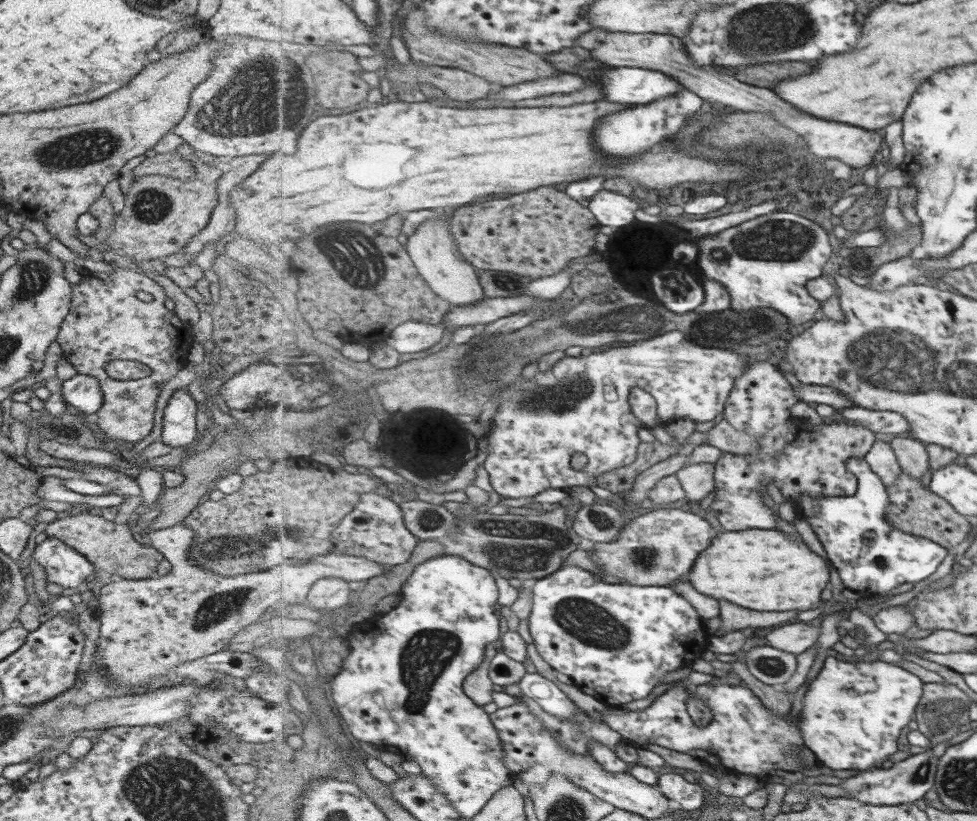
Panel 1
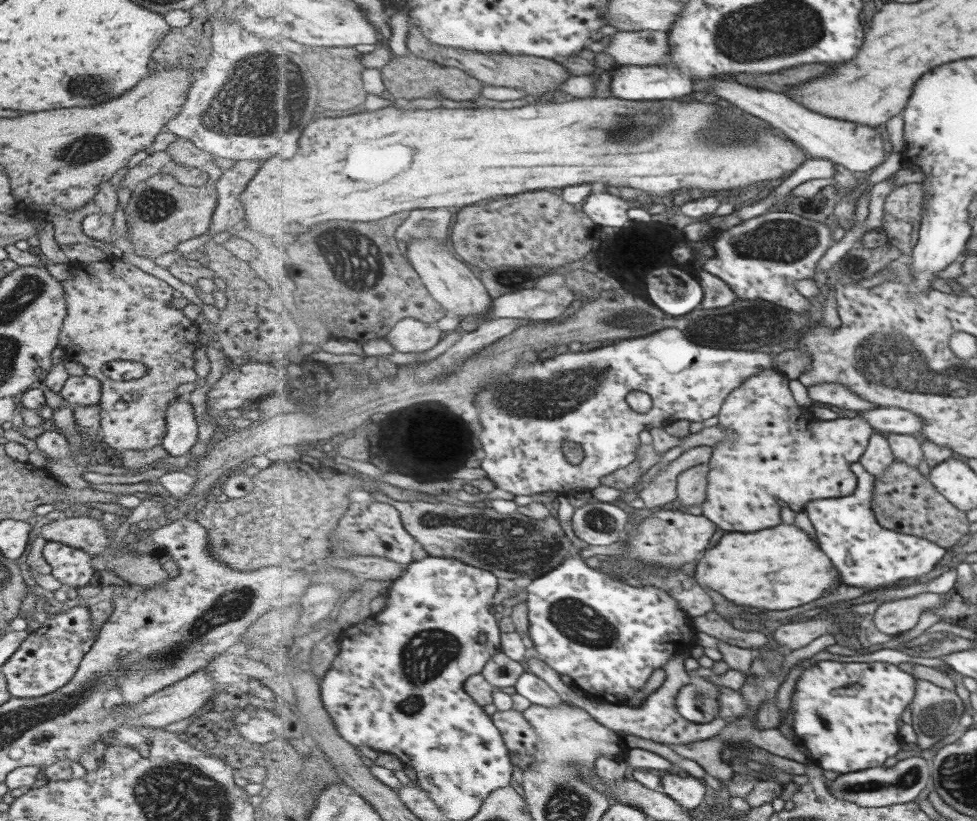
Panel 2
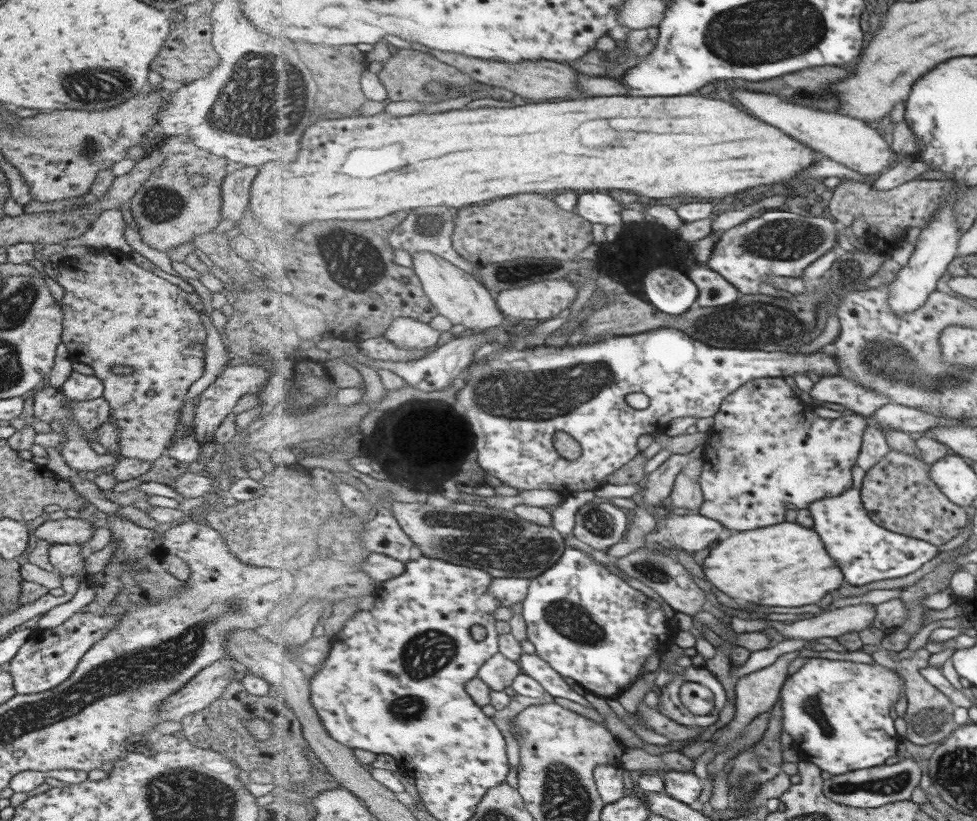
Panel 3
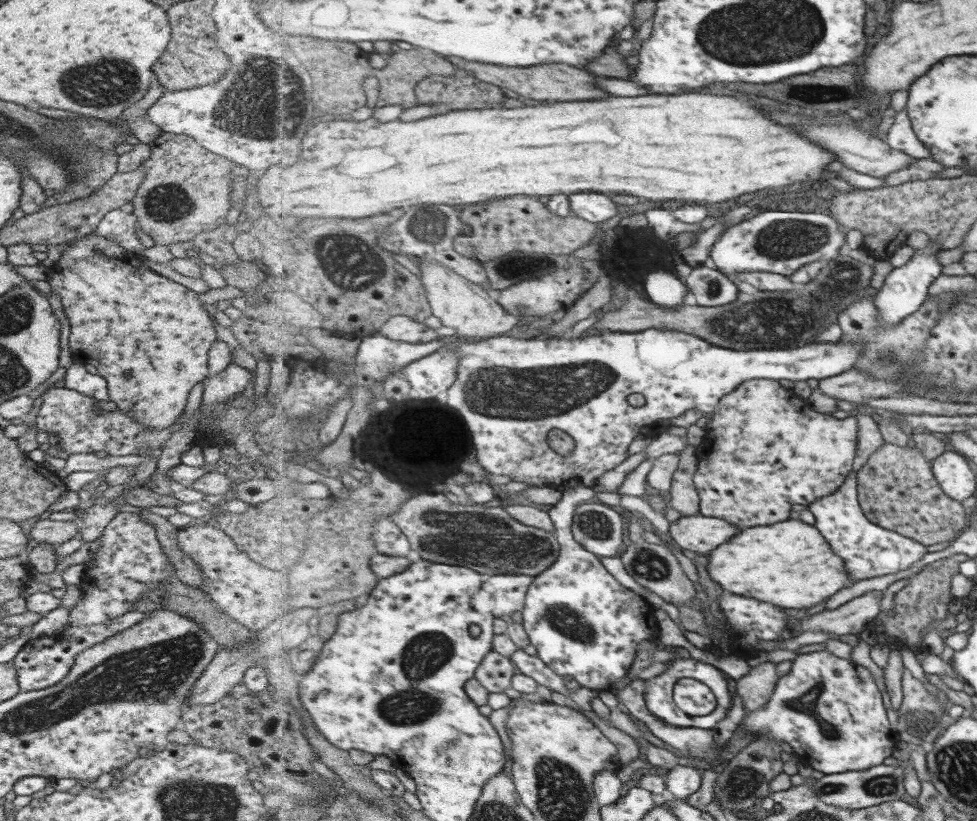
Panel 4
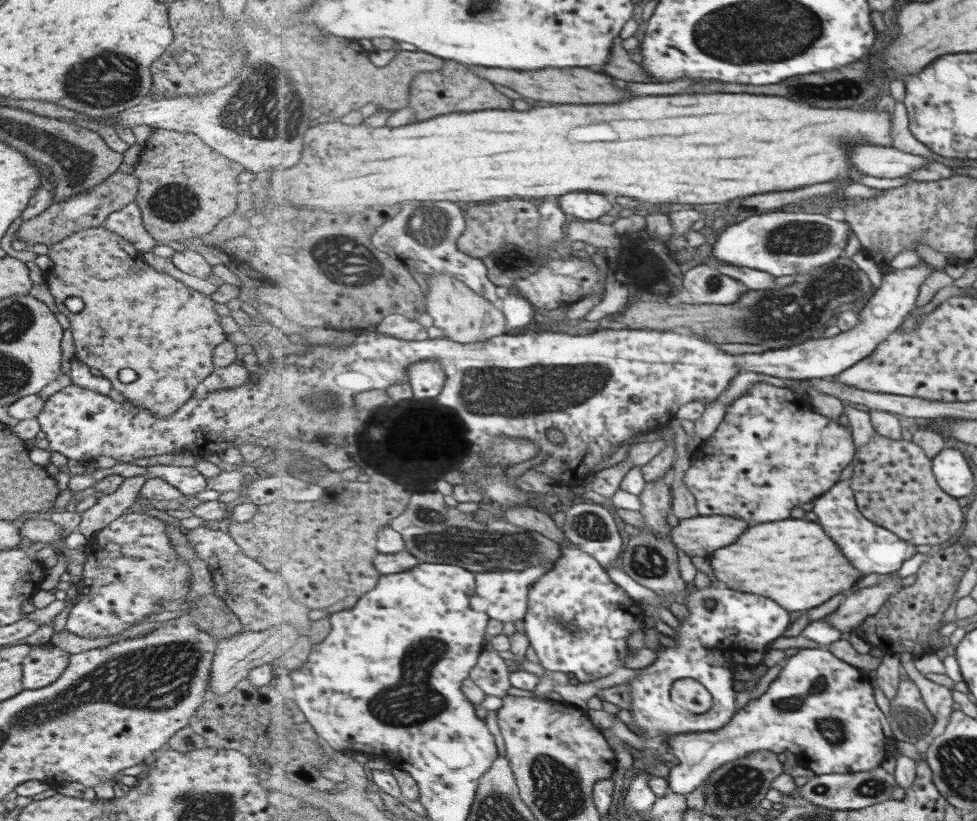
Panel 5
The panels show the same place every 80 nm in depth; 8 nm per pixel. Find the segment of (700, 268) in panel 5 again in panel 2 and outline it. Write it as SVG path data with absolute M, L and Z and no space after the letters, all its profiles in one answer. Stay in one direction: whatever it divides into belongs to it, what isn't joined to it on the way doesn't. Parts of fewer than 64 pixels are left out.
M705 269L700 272L700 280L705 291L703 308L726 308L732 306L740 298L737 290L732 289L728 282Z

